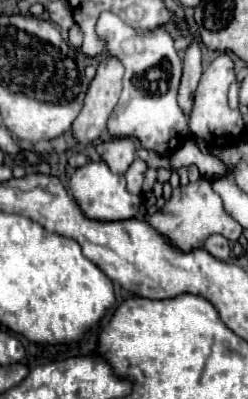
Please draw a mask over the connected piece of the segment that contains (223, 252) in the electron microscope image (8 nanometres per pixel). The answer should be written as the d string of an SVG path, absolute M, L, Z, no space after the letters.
M211 235L211 237L205 241L205 249L207 249L213 257L217 257L217 259L221 259L221 261L227 261L229 255L231 255L229 241L227 241L223 235Z

